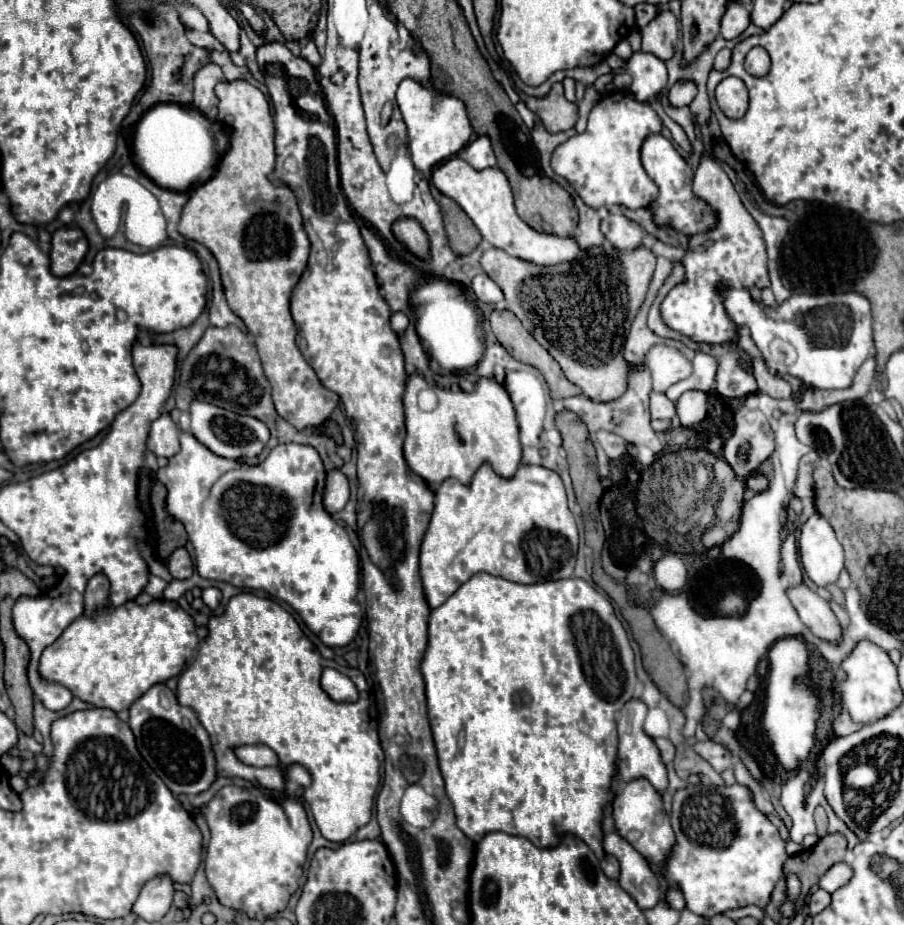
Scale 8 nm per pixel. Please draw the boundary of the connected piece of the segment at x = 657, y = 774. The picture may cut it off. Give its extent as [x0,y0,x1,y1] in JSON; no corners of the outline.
[615,698,667,792]

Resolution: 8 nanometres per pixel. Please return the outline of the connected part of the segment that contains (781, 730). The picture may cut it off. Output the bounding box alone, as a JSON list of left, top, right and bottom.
[763,638,819,770]

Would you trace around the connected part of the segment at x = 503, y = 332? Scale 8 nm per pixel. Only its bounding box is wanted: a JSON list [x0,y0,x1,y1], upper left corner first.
[491,310,581,400]

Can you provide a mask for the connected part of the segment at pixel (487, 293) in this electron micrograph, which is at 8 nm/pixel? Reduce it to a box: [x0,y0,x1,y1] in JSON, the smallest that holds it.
[471,274,503,304]

